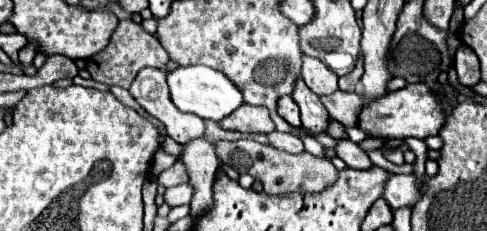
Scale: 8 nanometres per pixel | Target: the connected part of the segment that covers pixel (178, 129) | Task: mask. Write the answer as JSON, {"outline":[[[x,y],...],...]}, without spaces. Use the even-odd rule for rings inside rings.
{"outline":[[[142,69],[130,87],[130,95],[142,109],[164,123],[168,137],[172,137],[176,143],[186,145],[204,135],[204,119],[192,113],[182,113],[172,103],[166,85],[166,71]]]}

